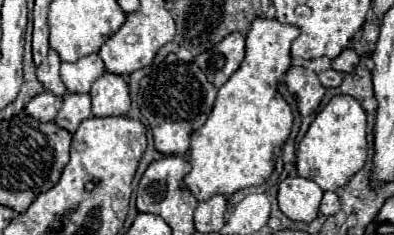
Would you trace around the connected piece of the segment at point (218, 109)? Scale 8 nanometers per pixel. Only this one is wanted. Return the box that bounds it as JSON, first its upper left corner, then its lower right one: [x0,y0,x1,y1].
[185,18,299,202]

